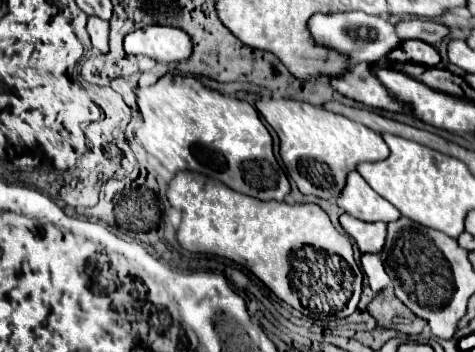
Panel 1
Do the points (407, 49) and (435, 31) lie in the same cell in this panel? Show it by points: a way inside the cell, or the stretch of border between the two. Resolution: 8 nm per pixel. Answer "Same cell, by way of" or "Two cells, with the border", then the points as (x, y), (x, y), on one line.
Two cells, with the border (401, 41), (407, 39), (423, 40), (424, 42), (427, 42), (428, 44), (433, 44), (435, 46)

